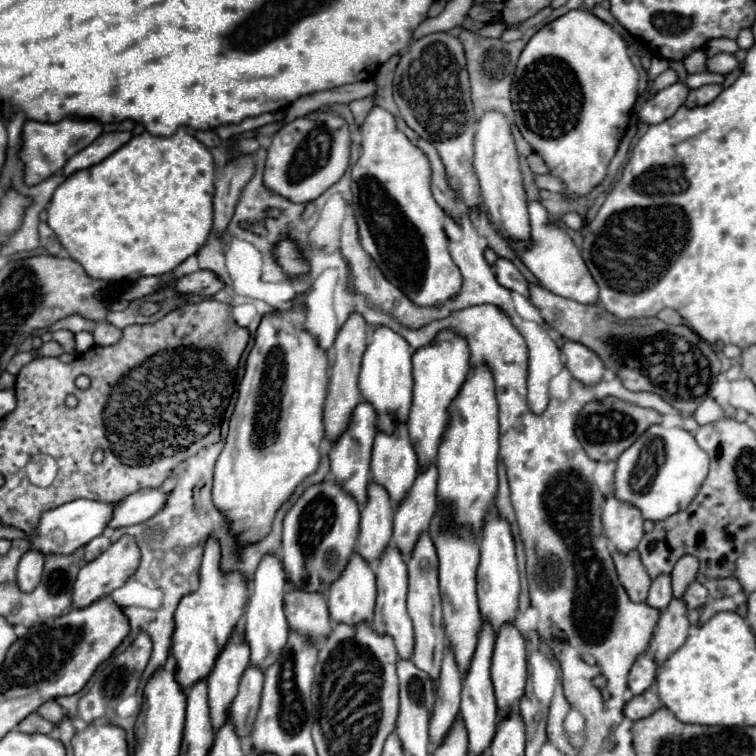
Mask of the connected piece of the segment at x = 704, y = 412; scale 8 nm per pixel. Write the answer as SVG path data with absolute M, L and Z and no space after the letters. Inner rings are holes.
M706 398L700 406L698 406L698 410L694 412L694 418L696 418L696 422L702 426L702 424L712 424L712 422L718 422L718 420L722 420L722 416L724 416L724 410L722 410L722 406L714 400L714 398Z

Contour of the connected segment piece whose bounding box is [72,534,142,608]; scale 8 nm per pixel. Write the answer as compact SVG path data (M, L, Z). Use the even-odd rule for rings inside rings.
M122 536L120 540L116 540L106 552L102 552L96 560L88 562L80 572L78 572L78 578L76 578L76 584L74 584L74 594L72 594L72 602L76 608L86 608L90 606L92 602L100 600L100 598L106 598L108 594L112 594L116 588L124 586L126 580L138 570L140 566L140 558L142 558L142 552L134 540L134 536Z

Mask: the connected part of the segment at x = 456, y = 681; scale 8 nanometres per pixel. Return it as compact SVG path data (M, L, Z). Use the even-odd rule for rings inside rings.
M448 646L438 676L436 704L430 716L430 738L434 746L438 746L444 740L448 728L452 726L452 720L460 712L460 688L462 688L462 672L454 660L452 646Z

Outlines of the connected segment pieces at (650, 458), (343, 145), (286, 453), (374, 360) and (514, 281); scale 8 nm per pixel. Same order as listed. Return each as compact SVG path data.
M652 426L636 444L632 444L618 460L616 460L616 474L614 474L614 498L620 502L626 502L642 512L644 520L660 522L670 518L676 512L682 512L690 506L694 496L698 494L700 486L704 484L708 474L708 456L700 446L696 444L694 436L682 428L664 428L664 426Z
M310 112L284 124L272 138L266 158L264 184L292 202L312 202L346 172L350 162L350 128L336 112Z
M304 294L296 296L298 302L290 310L276 310L262 318L254 346L246 360L244 378L240 382L238 400L230 418L230 430L226 436L224 450L214 470L212 498L216 508L232 520L232 532L240 544L258 542L270 532L270 524L278 508L290 498L294 488L312 472L320 462L320 442L324 438L322 408L328 388L328 354L316 342L316 338L304 330L306 306Z
M388 326L374 328L372 342L366 346L362 358L358 386L362 398L376 408L378 428L392 428L396 420L406 422L412 404L412 348L400 334L396 334Z
M498 258L496 266L494 266L494 272L496 272L498 282L500 282L504 288L508 288L508 290L512 290L512 292L518 292L518 294L522 294L522 296L526 296L526 298L530 296L530 288L528 288L526 278L522 276L522 272L520 272L510 260Z

